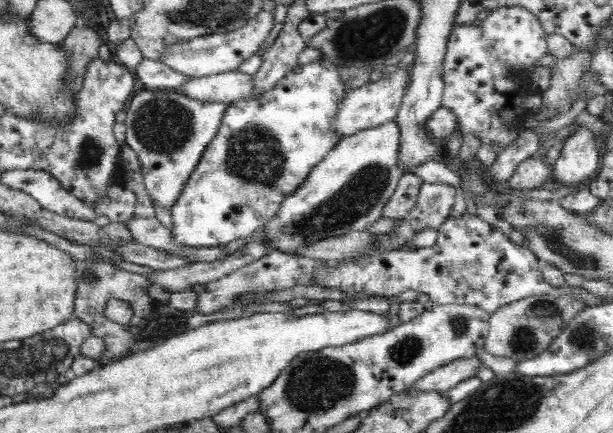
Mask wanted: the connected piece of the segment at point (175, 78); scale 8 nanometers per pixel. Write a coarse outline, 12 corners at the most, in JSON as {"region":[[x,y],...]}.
{"region":[[144,58],[137,76],[147,90],[180,90],[192,78]]}

